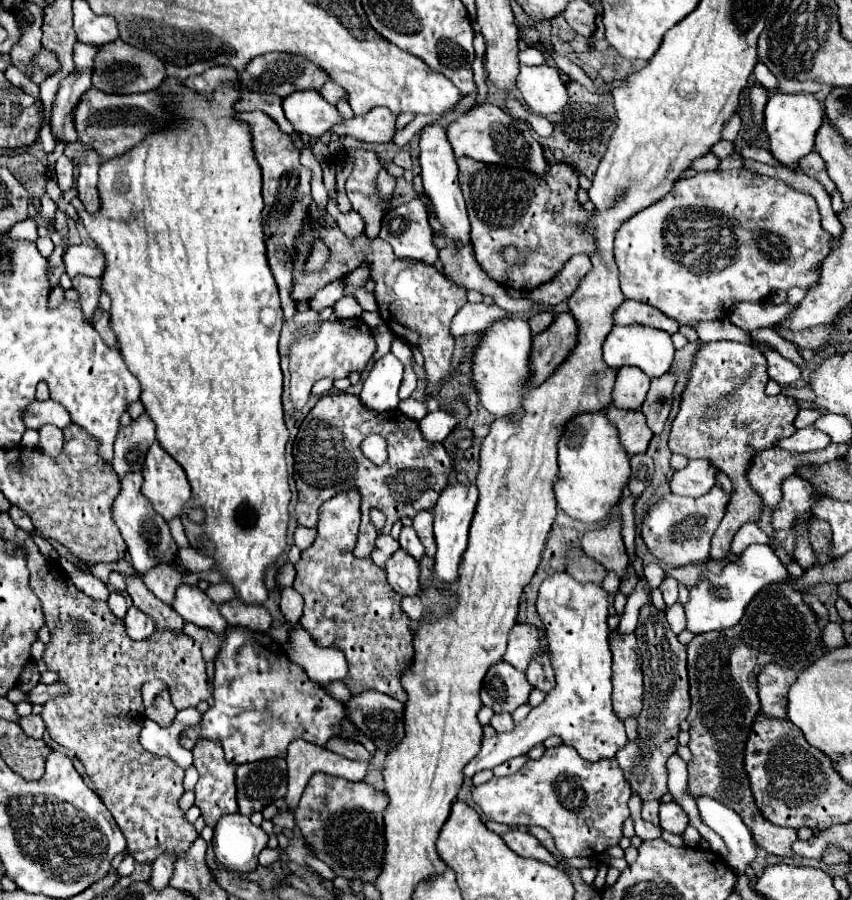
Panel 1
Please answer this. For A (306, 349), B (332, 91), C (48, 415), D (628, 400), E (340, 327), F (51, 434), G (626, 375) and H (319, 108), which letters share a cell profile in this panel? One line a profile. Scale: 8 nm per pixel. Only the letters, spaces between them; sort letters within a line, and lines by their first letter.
A E
B
C
D G
F
H

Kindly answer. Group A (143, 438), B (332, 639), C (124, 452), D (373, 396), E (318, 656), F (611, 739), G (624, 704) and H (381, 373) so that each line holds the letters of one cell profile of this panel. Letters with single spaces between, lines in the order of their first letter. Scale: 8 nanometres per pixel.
A C
B
D H
E
F
G

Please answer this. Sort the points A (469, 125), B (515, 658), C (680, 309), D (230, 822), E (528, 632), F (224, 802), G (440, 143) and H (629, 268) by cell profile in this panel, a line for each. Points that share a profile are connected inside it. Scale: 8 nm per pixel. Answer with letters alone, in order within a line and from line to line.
A
B E
C H
D
F
G

